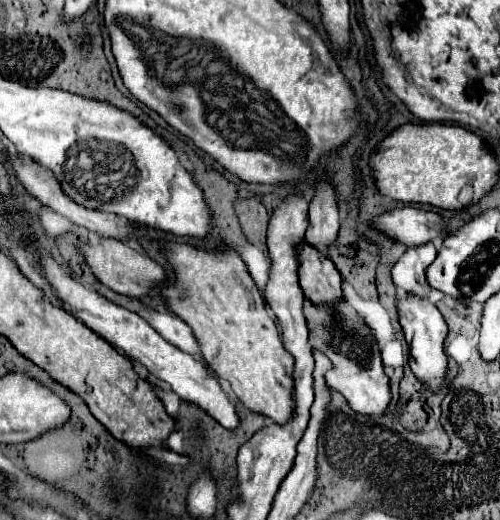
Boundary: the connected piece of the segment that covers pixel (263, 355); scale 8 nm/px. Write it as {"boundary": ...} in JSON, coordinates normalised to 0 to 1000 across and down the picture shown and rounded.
{"boundary":[[[348,469],[336,477],[336,500],[352,523],[352,546],[344,546],[328,558],[332,585],[348,604],[356,604],[384,631],[384,638],[400,662],[408,696],[424,704],[424,712],[436,727],[448,727],[460,735],[468,758],[496,788],[536,800],[544,812],[552,812],[560,819],[580,812],[580,804],[588,804],[588,746],[584,746],[588,688],[580,685],[580,677],[572,677],[572,669],[556,646],[556,635],[548,627],[548,615],[536,608],[536,596],[524,585],[516,554],[512,554],[508,538],[500,535],[484,496],[468,481],[408,485],[408,481],[368,473],[368,469]]]}

